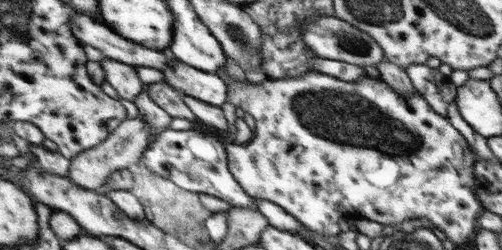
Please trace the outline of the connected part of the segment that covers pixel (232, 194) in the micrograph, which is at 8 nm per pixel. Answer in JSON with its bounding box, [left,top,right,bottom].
[142,129,259,210]

